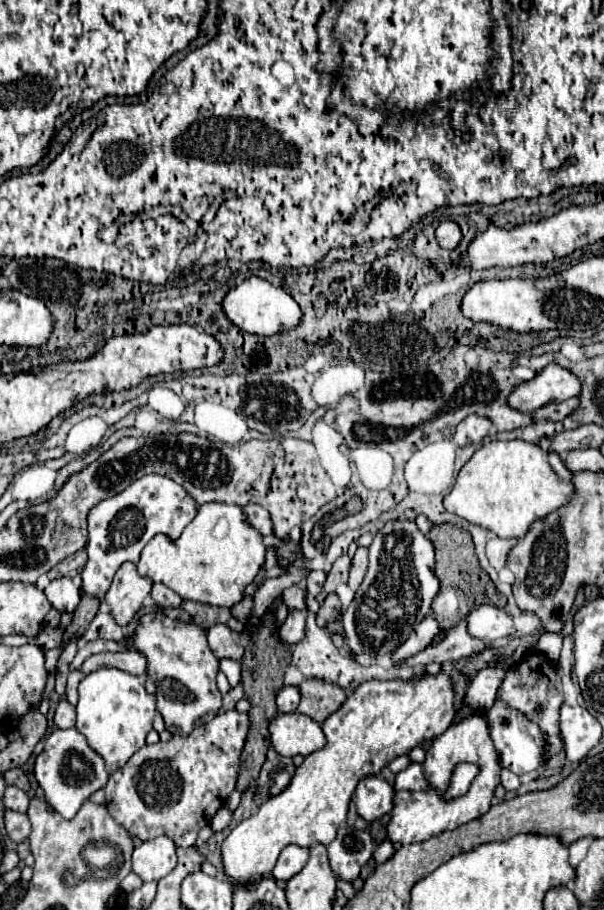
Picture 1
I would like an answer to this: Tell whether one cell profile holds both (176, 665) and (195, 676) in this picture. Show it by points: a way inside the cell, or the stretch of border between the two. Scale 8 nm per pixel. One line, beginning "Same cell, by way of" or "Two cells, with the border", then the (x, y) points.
Same cell, by way of (186, 674)

